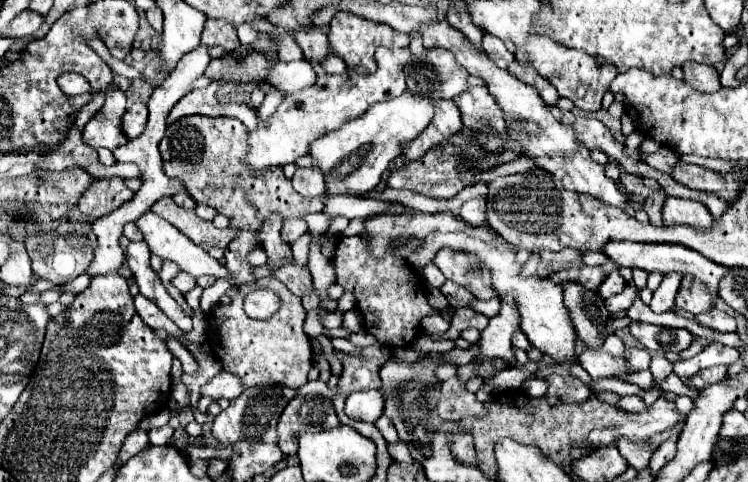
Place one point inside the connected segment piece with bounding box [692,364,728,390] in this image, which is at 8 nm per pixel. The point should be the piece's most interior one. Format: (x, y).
(704, 378)

